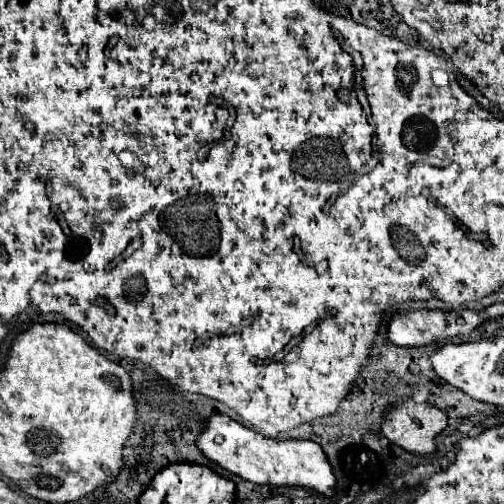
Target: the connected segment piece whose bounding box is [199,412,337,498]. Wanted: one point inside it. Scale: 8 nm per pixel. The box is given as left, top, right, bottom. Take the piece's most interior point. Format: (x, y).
(260, 460)

